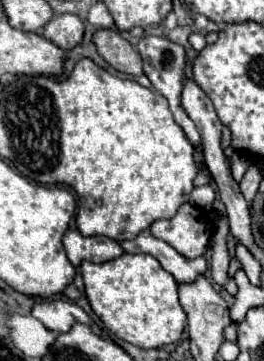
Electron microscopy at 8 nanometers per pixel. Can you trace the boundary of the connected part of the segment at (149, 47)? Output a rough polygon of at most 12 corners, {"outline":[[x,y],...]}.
{"outline":[[165,37],[137,43],[143,71],[169,101],[175,123],[193,145],[195,123],[179,105],[185,49]]}

